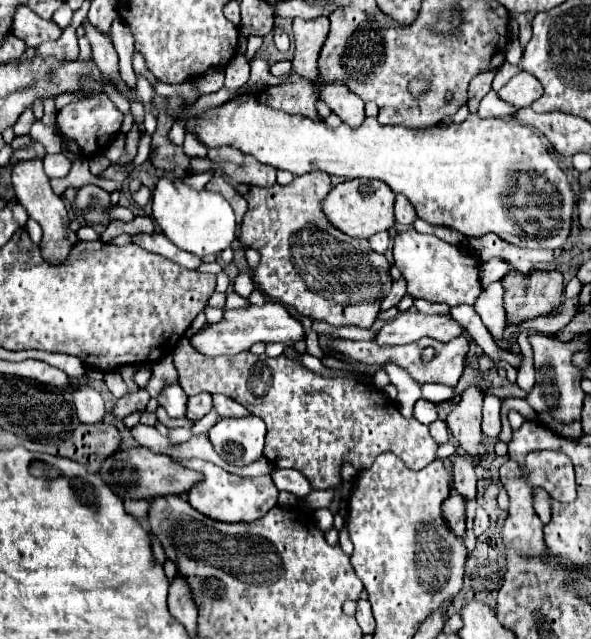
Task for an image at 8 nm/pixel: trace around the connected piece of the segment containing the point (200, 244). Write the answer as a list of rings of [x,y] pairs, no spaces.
[[[161,177],[153,191],[153,219],[161,227],[163,235],[171,239],[183,251],[189,251],[197,257],[219,253],[235,241],[235,213],[227,199],[219,193],[211,193],[207,189],[193,189],[191,185],[183,183],[183,179]]]

